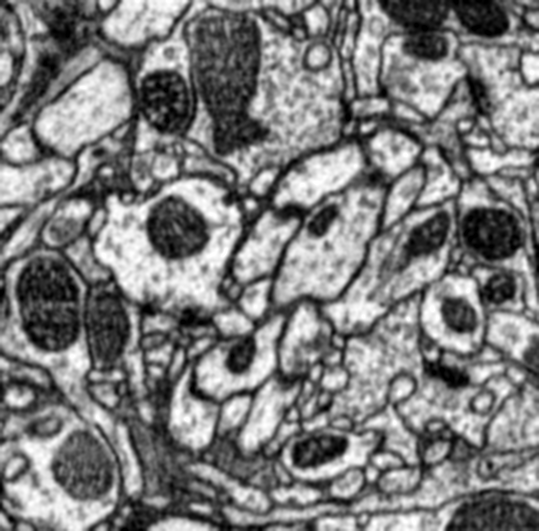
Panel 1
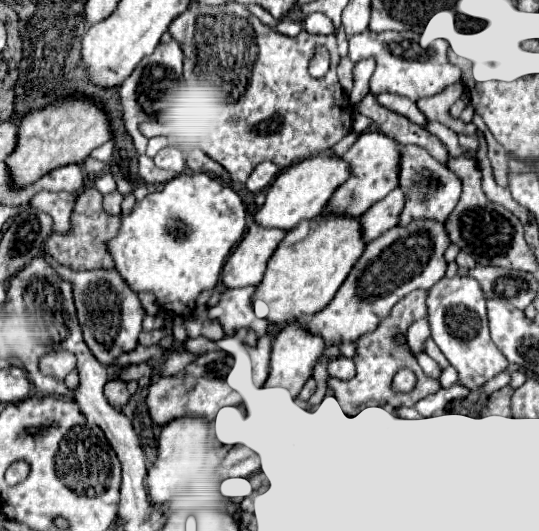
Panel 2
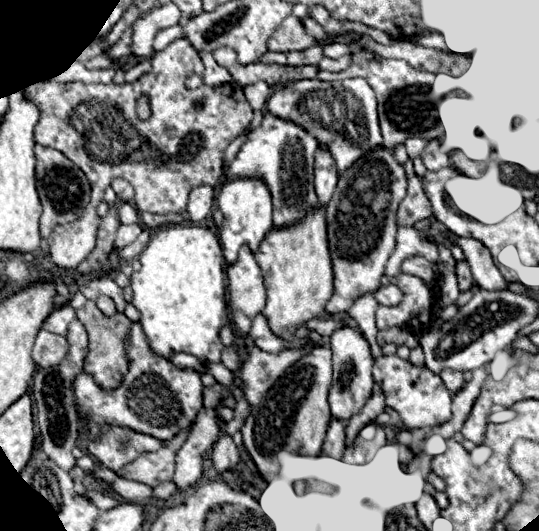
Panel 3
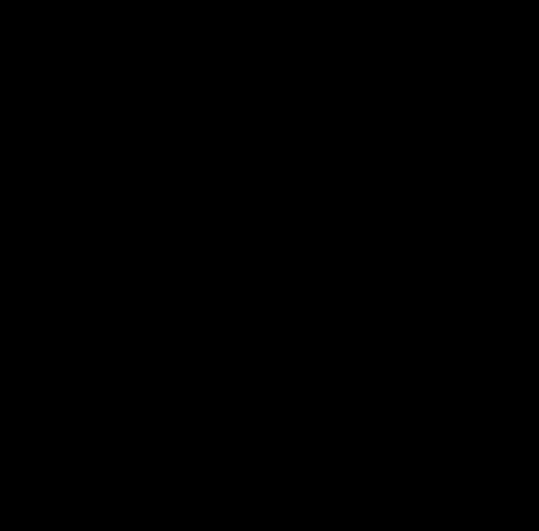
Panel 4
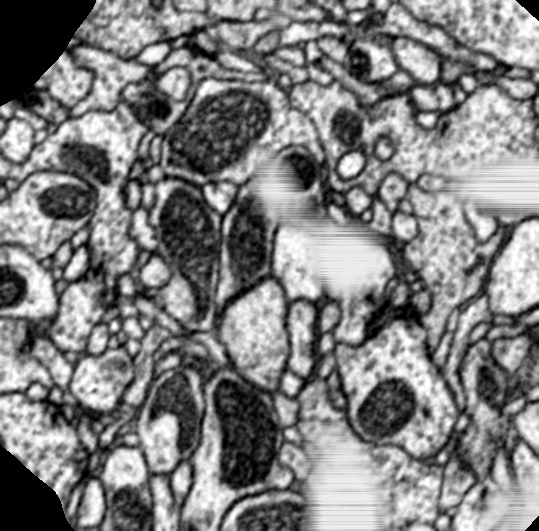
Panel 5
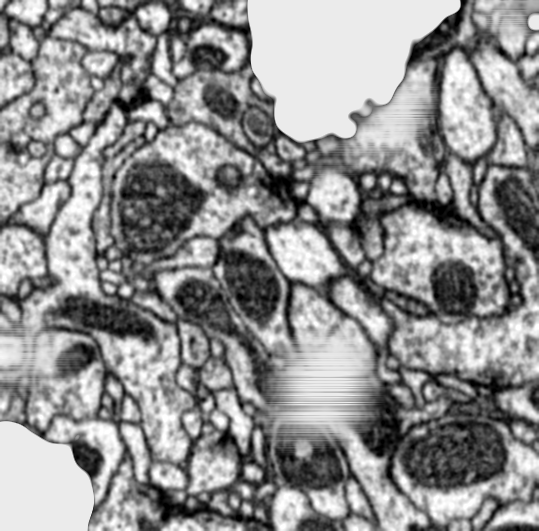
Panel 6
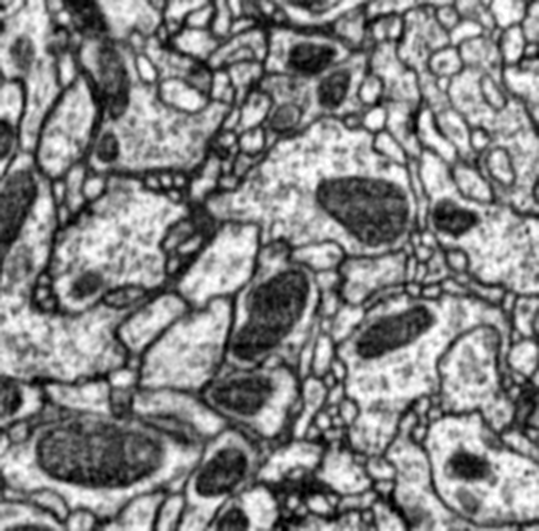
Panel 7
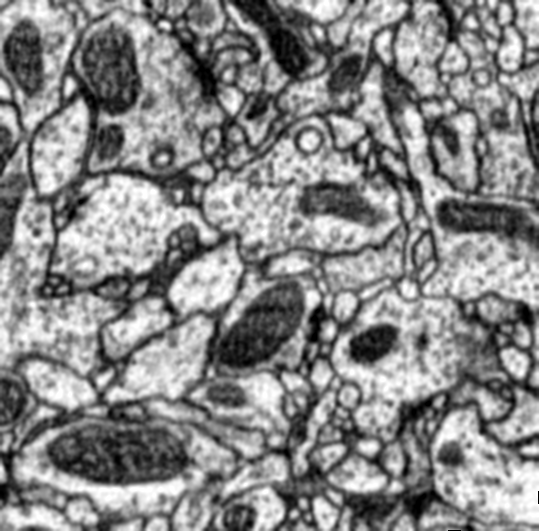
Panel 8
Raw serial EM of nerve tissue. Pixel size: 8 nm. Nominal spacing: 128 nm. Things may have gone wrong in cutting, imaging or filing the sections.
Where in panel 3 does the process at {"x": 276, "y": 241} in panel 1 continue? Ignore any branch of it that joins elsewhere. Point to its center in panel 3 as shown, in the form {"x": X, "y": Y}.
{"x": 248, "y": 293}

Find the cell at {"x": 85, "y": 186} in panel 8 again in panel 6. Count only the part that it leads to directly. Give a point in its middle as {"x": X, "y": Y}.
{"x": 443, "y": 190}

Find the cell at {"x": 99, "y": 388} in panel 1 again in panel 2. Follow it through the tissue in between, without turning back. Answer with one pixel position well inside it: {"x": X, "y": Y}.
{"x": 116, "y": 392}

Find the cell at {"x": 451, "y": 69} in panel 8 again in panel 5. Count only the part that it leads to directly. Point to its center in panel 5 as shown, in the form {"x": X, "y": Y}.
{"x": 295, "y": 8}

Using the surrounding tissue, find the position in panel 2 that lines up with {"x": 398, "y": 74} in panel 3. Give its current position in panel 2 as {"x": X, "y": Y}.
{"x": 488, "y": 192}

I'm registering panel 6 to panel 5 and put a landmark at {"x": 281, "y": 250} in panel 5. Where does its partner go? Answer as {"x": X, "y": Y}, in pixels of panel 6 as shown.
{"x": 267, "y": 246}

